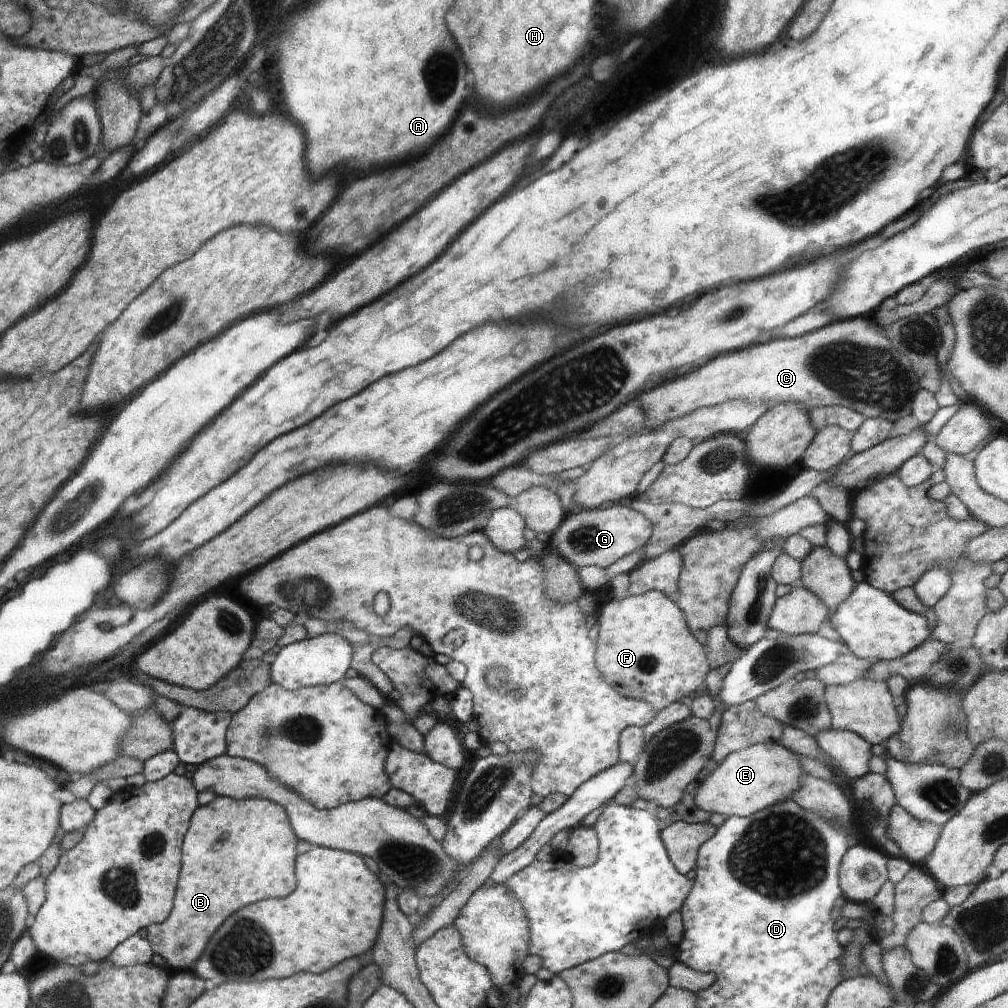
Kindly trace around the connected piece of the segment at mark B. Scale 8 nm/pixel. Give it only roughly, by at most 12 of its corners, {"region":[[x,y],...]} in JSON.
{"region":[[220,796],[184,844],[176,914],[177,972],[246,904],[296,888],[284,808]]}

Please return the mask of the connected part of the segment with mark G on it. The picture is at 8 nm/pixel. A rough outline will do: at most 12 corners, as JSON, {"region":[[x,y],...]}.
{"region":[[628,502],[567,513],[548,545],[577,569],[645,546],[651,520]]}

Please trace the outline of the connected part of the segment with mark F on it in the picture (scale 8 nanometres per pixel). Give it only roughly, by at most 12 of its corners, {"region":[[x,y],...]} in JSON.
{"region":[[658,590],[599,614],[600,670],[656,710],[693,695],[708,660]]}

